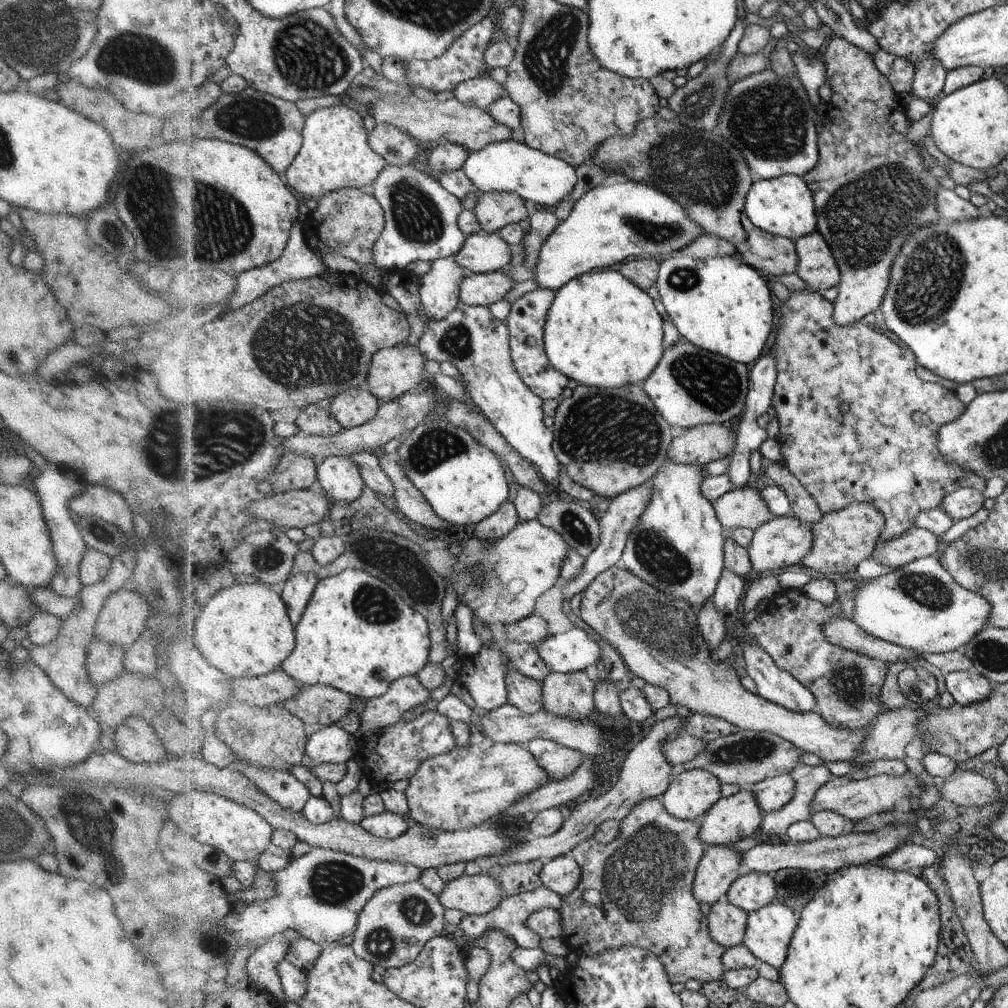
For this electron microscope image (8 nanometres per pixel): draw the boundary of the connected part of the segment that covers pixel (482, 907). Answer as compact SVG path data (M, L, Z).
M479 873L464 874L445 883L437 897L445 909L458 909L466 915L483 915L502 903L505 896L499 880Z

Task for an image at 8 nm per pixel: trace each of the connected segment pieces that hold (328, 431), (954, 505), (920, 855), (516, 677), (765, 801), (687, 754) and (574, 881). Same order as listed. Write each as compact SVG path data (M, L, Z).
M318 403L303 409L297 423L306 433L318 436L334 436L344 428L329 408L320 408Z
M960 487L944 498L940 508L949 514L952 521L956 522L976 514L982 508L982 504L984 504L984 495L981 489Z
M904 844L902 848L896 848L890 855L877 859L875 864L896 872L914 872L920 868L930 867L937 857L933 849L927 849L922 845Z
M514 667L505 672L507 702L525 713L537 713L543 708L542 683L535 678L522 674Z
M788 775L767 778L749 788L756 795L764 814L779 811L792 800L795 793L795 778Z
M682 733L663 741L663 753L673 767L681 767L705 749L706 741L690 736L688 733Z
M569 852L553 858L551 862L544 865L539 877L544 887L565 897L580 882L582 870Z

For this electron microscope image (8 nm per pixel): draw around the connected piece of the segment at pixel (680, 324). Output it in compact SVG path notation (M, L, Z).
M681 254L659 264L654 290L660 293L667 314L684 340L698 348L750 366L767 351L768 336L774 326L774 308L770 290L754 267L750 268L732 256L700 260Z

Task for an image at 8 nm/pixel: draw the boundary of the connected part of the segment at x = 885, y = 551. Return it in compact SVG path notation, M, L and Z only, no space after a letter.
M912 527L901 537L882 543L878 541L872 558L891 568L903 567L915 560L932 557L939 553L942 545L932 531Z

